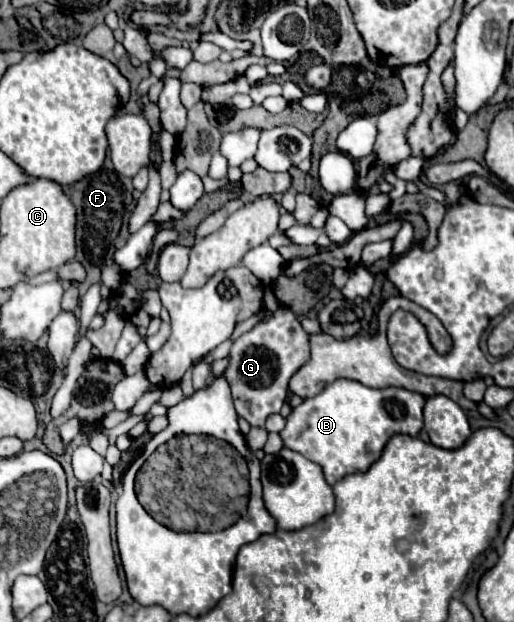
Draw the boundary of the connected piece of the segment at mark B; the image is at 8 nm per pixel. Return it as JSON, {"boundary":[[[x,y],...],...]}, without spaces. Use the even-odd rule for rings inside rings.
{"boundary":[[[338,378],[330,384],[326,384],[320,394],[316,394],[312,398],[304,398],[300,406],[292,408],[290,416],[286,418],[284,430],[280,432],[280,438],[284,440],[286,448],[300,452],[308,460],[320,464],[322,470],[324,470],[326,482],[332,486],[346,474],[364,472],[366,468],[370,468],[370,464],[374,460],[378,460],[378,456],[382,454],[386,440],[390,436],[394,436],[394,432],[418,436],[418,432],[424,426],[422,424],[424,402],[426,402],[426,398],[422,394],[410,392],[406,388],[394,388],[394,386],[390,386],[390,388],[368,388],[368,386],[364,386],[356,380]]]}

